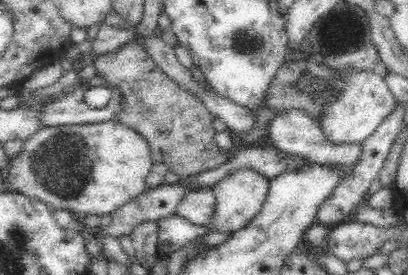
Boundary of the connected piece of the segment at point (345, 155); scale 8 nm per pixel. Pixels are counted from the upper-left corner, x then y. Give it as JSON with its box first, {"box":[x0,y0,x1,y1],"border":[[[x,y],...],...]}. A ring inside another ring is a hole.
{"box":[265,109,361,176],"border":[[[279,109],[274,117],[268,121],[265,128],[267,136],[272,140],[272,144],[281,151],[296,153],[306,157],[309,163],[326,163],[338,167],[346,176],[358,160],[361,151],[361,144],[340,144],[334,146],[325,141],[321,128],[317,125],[314,117],[310,117],[304,110]]]}

